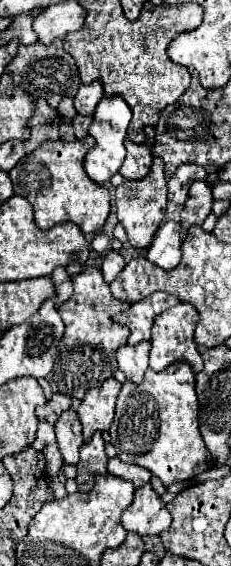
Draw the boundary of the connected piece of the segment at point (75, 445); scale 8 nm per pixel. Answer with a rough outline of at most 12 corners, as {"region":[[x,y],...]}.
{"region":[[74,410],[56,422],[58,448],[66,464],[78,464],[82,426]]}

